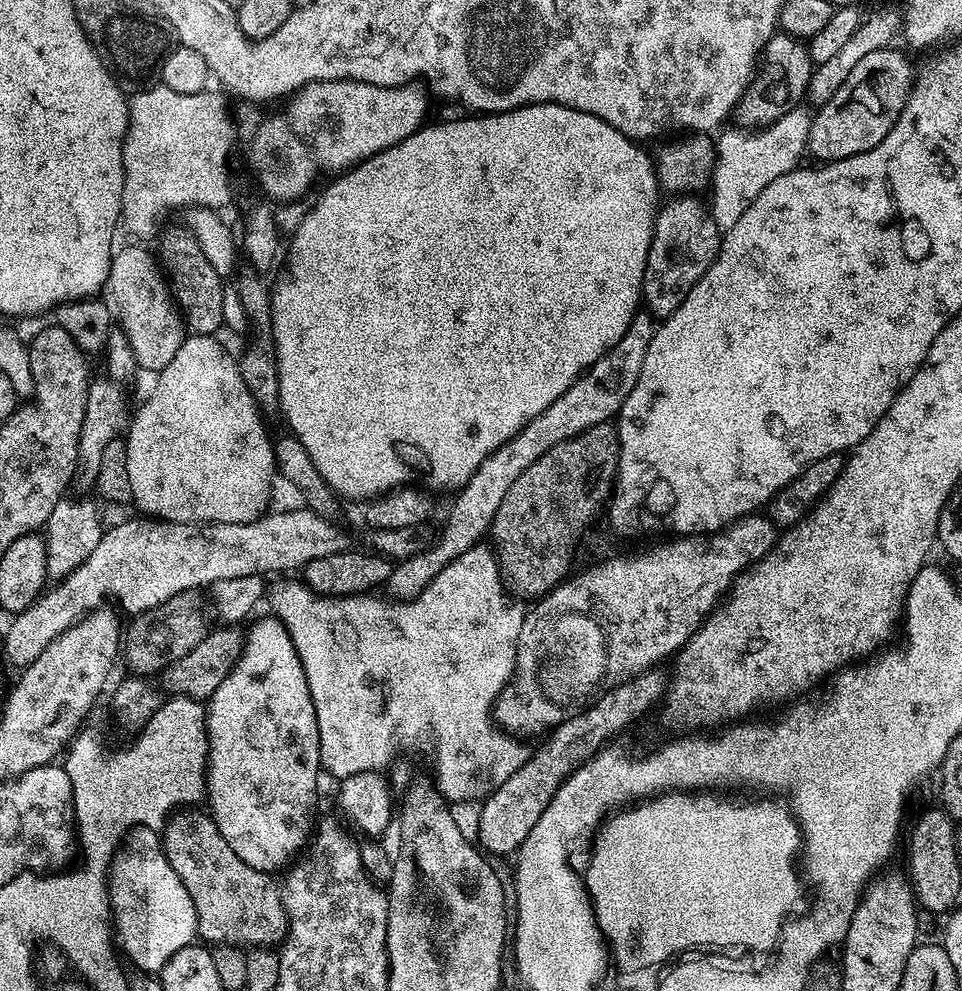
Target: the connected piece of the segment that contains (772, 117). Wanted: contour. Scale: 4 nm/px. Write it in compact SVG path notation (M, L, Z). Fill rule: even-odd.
M777 31L766 42L762 60L763 63L755 69L752 79L748 81L747 90L736 104L735 123L745 130L765 128L767 124L782 118L782 114L791 108L797 107L805 99L814 69L807 47L795 36L787 36L781 31Z

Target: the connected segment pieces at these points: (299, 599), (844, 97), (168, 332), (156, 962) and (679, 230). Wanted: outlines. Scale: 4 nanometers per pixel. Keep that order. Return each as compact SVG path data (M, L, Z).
M477 546L466 550L464 554L458 558L454 558L452 562L436 578L430 581L419 594L413 597L412 600L393 600L391 598L385 598L380 594L361 594L359 596L320 596L317 592L312 591L306 587L299 579L296 578L280 578L276 585L269 587L266 592L267 603L272 603L272 608L277 617L286 618L286 627L290 638L294 642L294 650L298 654L298 658L302 662L304 667L304 673L308 679L308 689L312 695L312 701L314 702L314 710L316 711L316 717L318 718L318 734L320 735L320 762L325 773L329 772L330 775L336 776L335 778L343 778L346 776L352 776L356 774L362 774L363 772L377 772L379 773L382 768L386 767L392 759L395 758L399 752L432 752L432 768L436 771L436 780L434 779L434 787L440 795L449 802L455 802L455 800L476 800L488 795L490 789L502 782L506 782L506 778L510 778L510 774L514 774L519 768L527 762L530 755L529 749L524 749L519 739L513 738L509 733L501 730L499 727L494 726L492 718L492 706L496 703L496 697L500 695L500 691L508 685L509 680L512 678L513 672L516 670L516 647L518 646L518 634L522 630L522 622L524 621L524 613L526 611L525 605L517 597L511 595L507 588L504 586L504 581L500 578L500 567L496 561L495 551L488 546Z
M889 46L867 54L847 75L838 92L815 109L806 149L807 155L816 159L813 161L831 162L869 152L886 138L886 134L890 134L912 92L914 64L912 68L909 53L904 52L899 52L896 46Z
M133 245L119 247L113 253L106 286L112 296L117 321L129 340L137 365L147 373L158 374L181 349L186 325L155 255L151 255L143 245Z
M159 843L121 847L110 861L106 883L114 936L118 944L120 940L134 969L144 974L158 974L171 956L197 939L190 894L186 894L186 886L174 874Z
M680 194L656 213L652 241L646 258L642 304L653 317L674 314L690 290L708 272L720 252L722 233L714 222L709 205L692 194Z

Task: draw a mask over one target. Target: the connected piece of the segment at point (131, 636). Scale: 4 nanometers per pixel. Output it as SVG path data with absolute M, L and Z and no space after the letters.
M196 590L174 594L174 598L166 598L166 602L131 617L132 625L129 628L127 625L126 635L122 640L122 660L128 663L129 673L145 678L152 677L154 672L163 673L168 665L190 654L190 650L198 646L198 642L208 637L209 609L206 607L205 597L203 600L200 596L203 595Z

